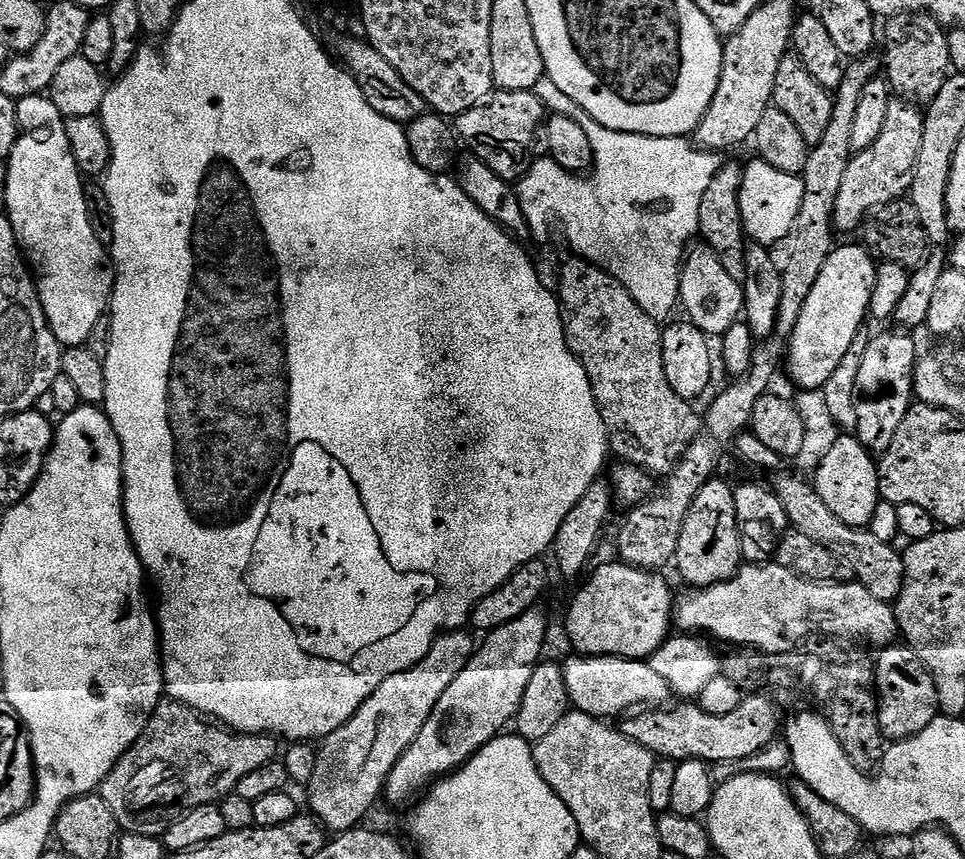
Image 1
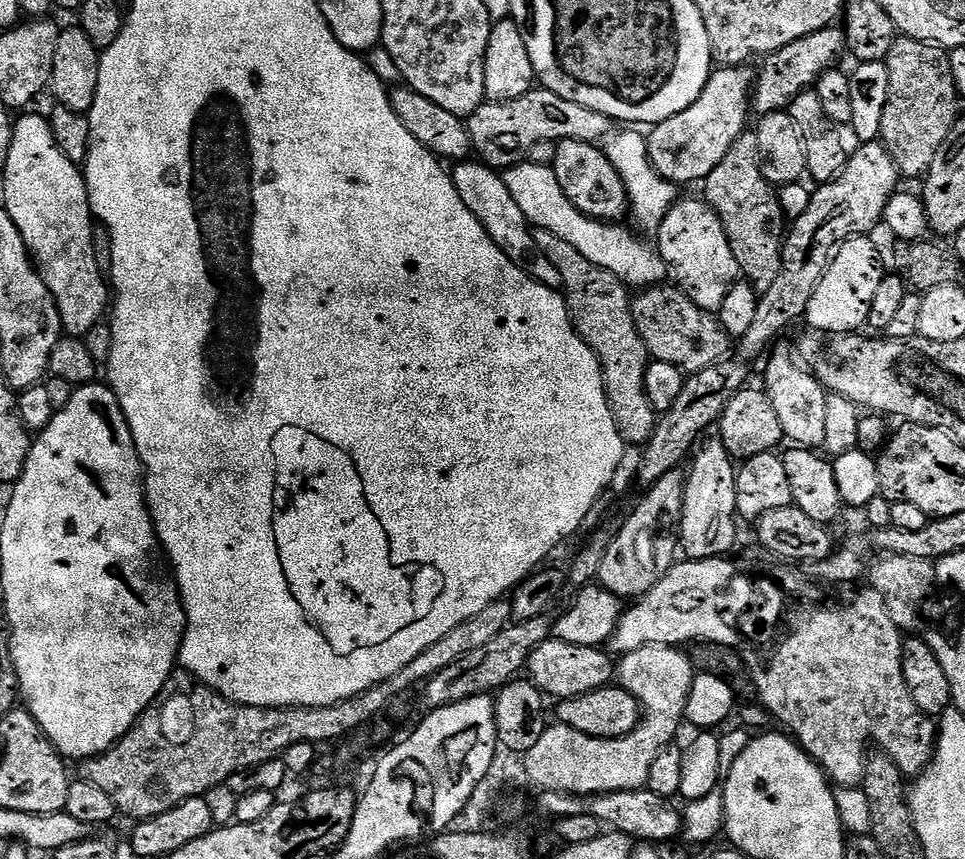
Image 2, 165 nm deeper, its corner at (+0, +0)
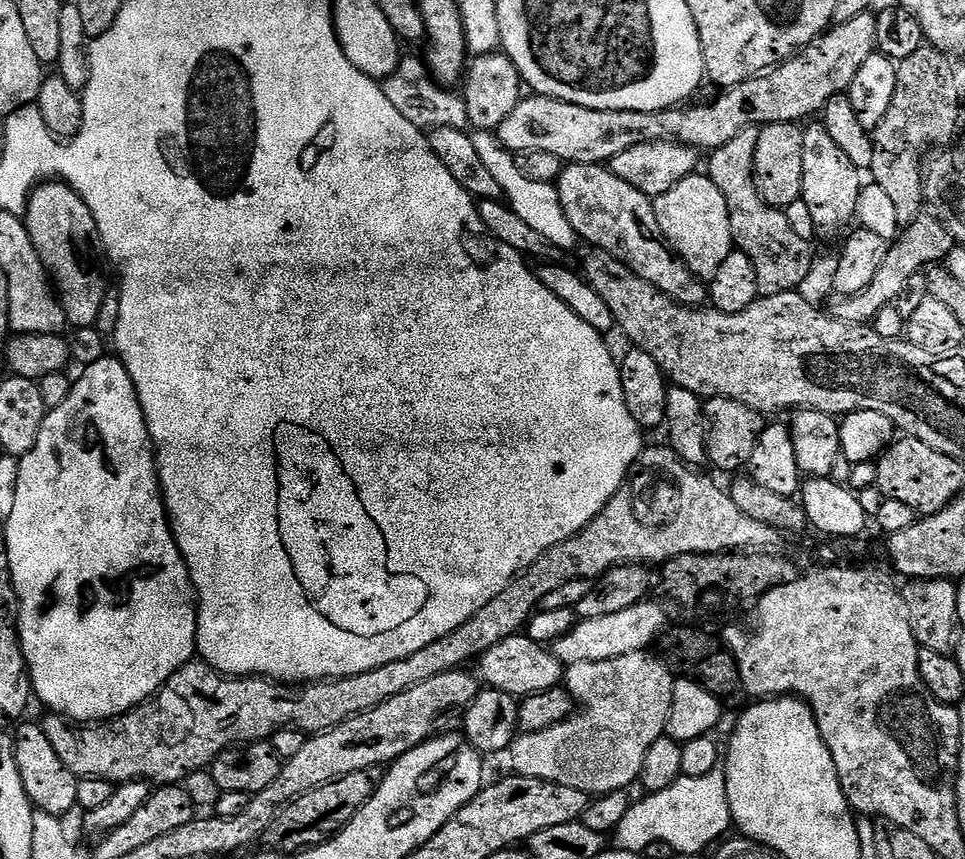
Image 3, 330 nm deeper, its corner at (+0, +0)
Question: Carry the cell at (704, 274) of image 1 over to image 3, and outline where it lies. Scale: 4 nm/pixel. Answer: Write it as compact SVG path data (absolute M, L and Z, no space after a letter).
M693 174L655 197L654 203L658 226L672 251L701 281L711 282L722 262L726 262L734 250L730 210L726 206L726 198L722 198L722 190L718 190L706 174Z

